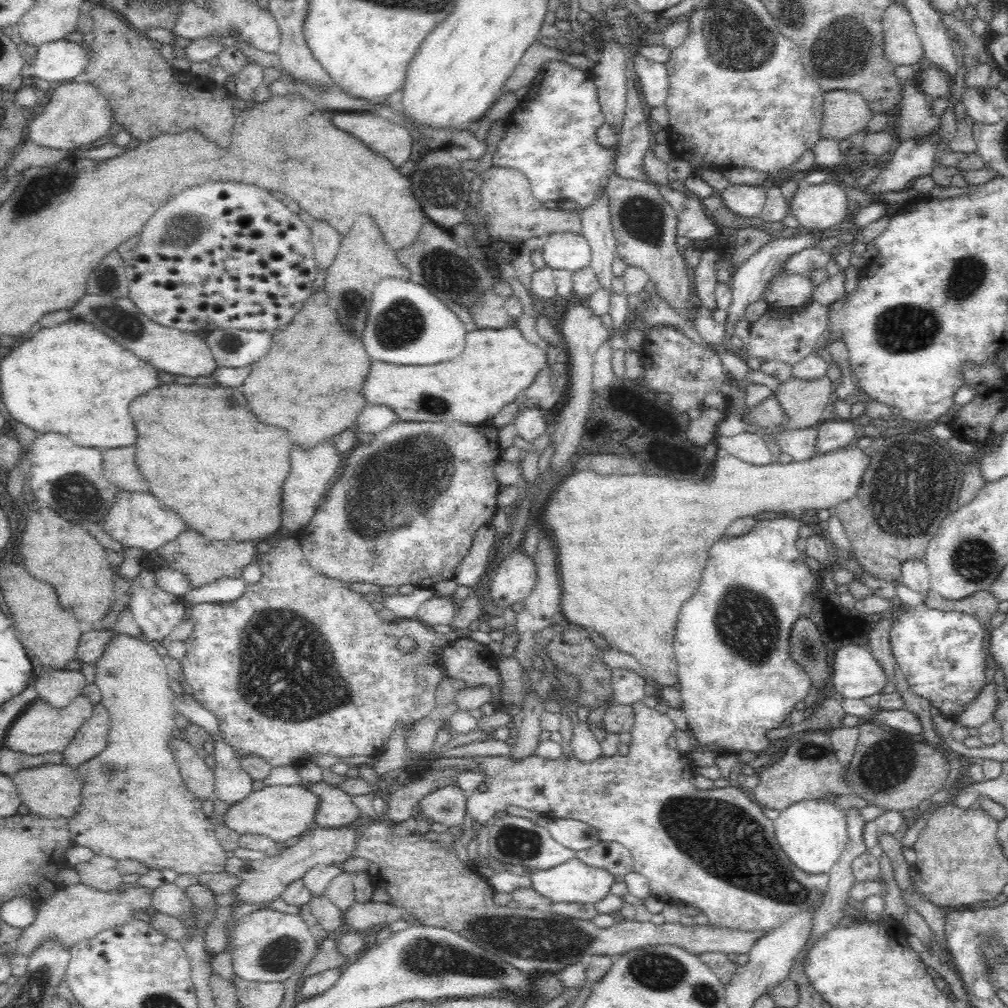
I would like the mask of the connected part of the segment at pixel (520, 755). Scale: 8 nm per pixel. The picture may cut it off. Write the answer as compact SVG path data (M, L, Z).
M528 694L523 700L522 710L512 717L517 729L517 739L510 745L512 759L520 760L534 755L540 742L540 717L545 711L543 702L536 694Z

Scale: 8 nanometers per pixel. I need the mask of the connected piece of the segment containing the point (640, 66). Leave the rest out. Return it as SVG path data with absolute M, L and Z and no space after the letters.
M634 52L635 75L642 86L644 102L650 108L663 106L669 94L669 77L665 63L652 62Z

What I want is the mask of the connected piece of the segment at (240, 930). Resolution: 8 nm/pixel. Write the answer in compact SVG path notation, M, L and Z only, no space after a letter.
M259 909L244 915L235 924L231 946L233 973L244 980L284 982L312 958L314 948L316 939L301 914Z

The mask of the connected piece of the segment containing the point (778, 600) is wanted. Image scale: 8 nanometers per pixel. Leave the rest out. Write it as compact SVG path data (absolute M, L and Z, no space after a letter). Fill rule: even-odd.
M775 518L763 521L757 521L750 532L736 537L724 536L724 540L718 540L708 552L708 564L704 568L704 576L702 576L702 584L698 586L696 594L692 596L692 600L686 600L686 604L680 608L678 612L678 624L676 624L676 640L674 641L674 652L676 657L678 682L676 688L682 696L681 710L684 712L688 729L694 735L695 742L702 746L719 746L721 750L715 751L717 754L730 753L737 754L744 750L750 752L760 752L766 750L770 746L770 739L766 737L766 733L773 728L785 726L789 722L789 716L794 711L794 706L804 701L810 692L812 686L809 676L805 674L804 669L800 668L790 656L788 656L788 632L792 628L792 624L800 618L800 607L805 597L812 592L814 587L820 582L820 573L815 573L808 568L805 560L802 560L803 552L797 546L797 538L799 537L800 525L802 520L792 518Z

